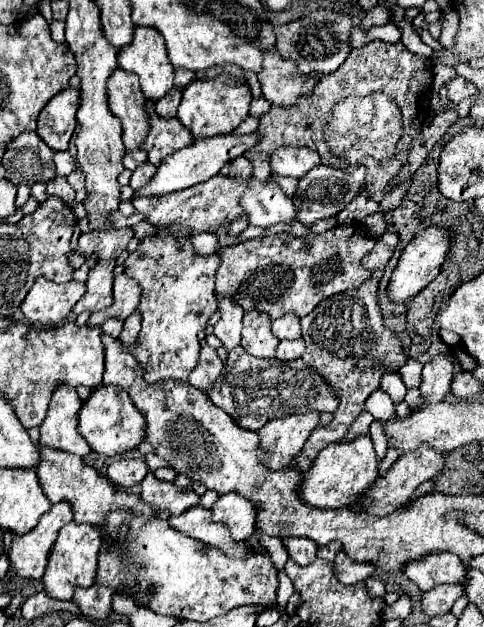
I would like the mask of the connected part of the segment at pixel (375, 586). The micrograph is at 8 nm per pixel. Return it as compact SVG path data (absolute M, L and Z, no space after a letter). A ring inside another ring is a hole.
M368 578L368 580L364 580L366 582L366 588L368 588L368 592L370 592L370 596L378 596L378 598L384 598L384 592L386 592L386 588L384 588L384 582L382 580L376 580L376 578Z

